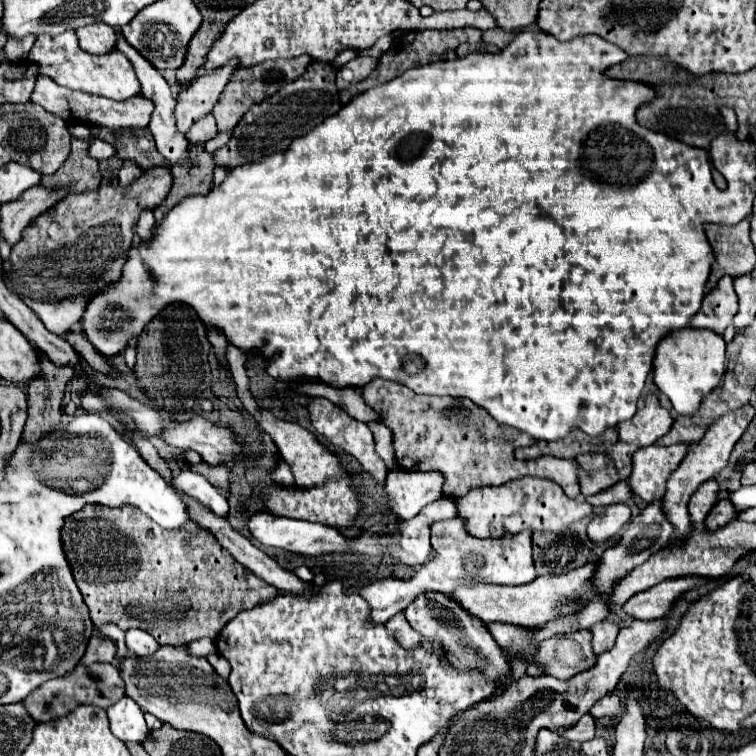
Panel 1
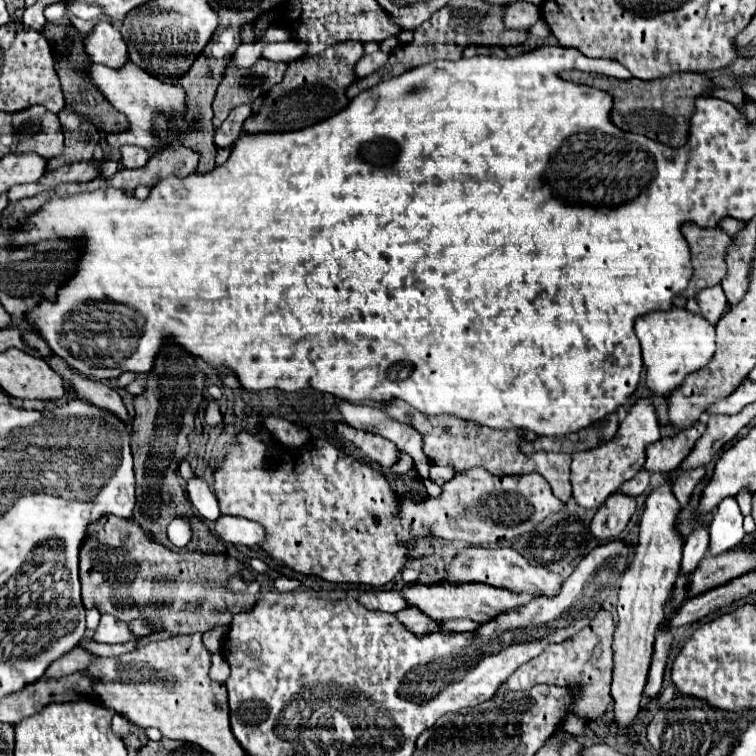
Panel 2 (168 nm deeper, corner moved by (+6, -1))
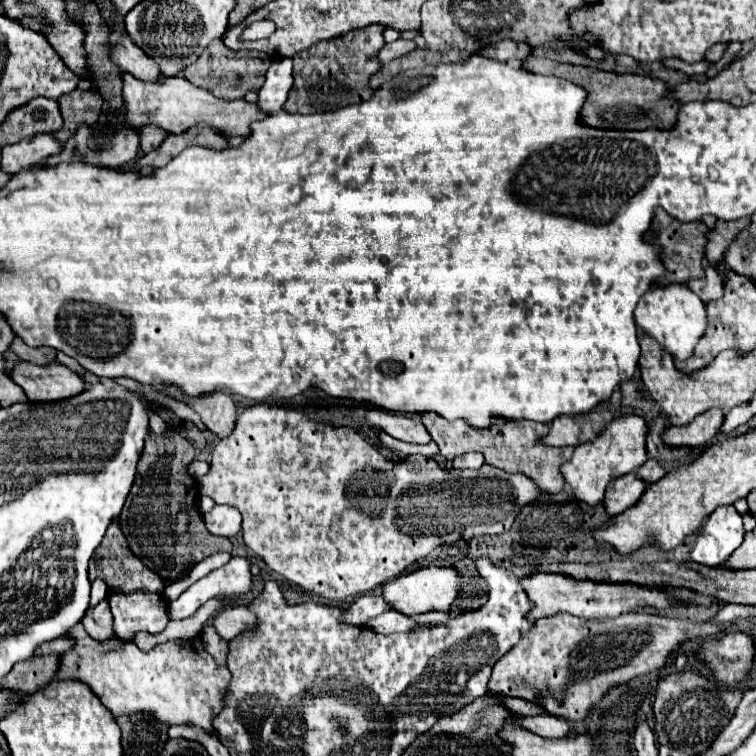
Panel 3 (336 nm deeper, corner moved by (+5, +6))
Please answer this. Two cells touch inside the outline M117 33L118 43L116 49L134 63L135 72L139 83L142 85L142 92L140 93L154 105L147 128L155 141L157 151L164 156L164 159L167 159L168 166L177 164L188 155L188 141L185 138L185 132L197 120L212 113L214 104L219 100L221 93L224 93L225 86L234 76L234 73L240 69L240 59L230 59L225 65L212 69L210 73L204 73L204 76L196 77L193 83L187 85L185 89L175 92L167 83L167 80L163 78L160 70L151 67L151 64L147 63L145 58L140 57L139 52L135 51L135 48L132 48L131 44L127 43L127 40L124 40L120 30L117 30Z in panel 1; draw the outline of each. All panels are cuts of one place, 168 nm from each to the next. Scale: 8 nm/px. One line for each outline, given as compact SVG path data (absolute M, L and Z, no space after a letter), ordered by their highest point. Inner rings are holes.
M117 30L117 33L118 43L116 44L116 49L134 63L135 72L139 83L142 85L142 92L140 93L154 105L153 113L151 114L147 128L151 132L152 139L155 141L157 151L160 152L160 155L164 156L164 159L167 159L168 166L177 164L177 162L183 161L188 155L188 141L187 138L185 138L185 133L179 131L178 125L176 125L176 117L174 114L176 107L176 92L167 83L167 80L163 78L160 70L151 67L151 64L147 63L145 58L140 57L139 52L135 51L135 48L132 48L131 44L127 43L127 40L124 40L120 30Z
M230 59L212 72L196 77L185 89L177 90L174 114L179 131L185 133L197 120L212 113L214 104L238 69L240 59Z

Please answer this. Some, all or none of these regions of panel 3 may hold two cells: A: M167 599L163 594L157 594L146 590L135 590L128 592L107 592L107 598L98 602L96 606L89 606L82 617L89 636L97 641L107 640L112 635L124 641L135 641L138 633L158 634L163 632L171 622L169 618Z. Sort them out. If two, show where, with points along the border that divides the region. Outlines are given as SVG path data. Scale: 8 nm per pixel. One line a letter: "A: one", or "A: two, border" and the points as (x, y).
A: two, border (107, 598), (112, 616), (114, 634)

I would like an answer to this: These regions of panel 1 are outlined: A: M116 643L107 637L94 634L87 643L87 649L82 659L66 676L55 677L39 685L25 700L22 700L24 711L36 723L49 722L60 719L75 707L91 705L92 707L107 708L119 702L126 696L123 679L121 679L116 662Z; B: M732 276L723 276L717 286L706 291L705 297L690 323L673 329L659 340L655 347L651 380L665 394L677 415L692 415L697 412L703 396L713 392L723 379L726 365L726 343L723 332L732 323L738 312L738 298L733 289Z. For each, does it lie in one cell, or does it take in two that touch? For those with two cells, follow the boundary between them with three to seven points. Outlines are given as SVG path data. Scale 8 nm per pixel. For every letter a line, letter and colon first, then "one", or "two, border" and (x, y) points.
A: two, border (80, 663), (90, 664), (95, 661), (114, 663)
B: two, border (689, 323), (695, 327), (707, 327), (721, 335)

